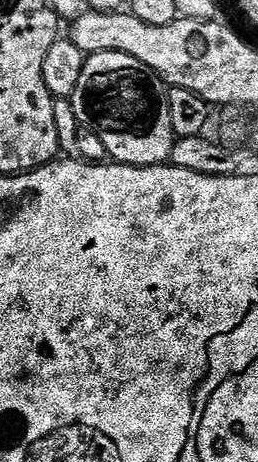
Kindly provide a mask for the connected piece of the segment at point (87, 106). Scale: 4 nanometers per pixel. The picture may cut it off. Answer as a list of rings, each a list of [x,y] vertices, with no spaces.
[[[100,52],[89,55],[84,64],[84,72],[80,72],[80,84],[76,84],[76,92],[69,98],[69,102],[75,110],[79,127],[96,132],[96,136],[100,136],[100,141],[104,144],[107,155],[115,163],[123,166],[160,166],[169,163],[176,135],[172,128],[172,116],[168,112],[168,87],[159,74],[153,74],[147,66],[140,64],[140,60],[136,60],[136,56],[128,56],[124,52]]]

